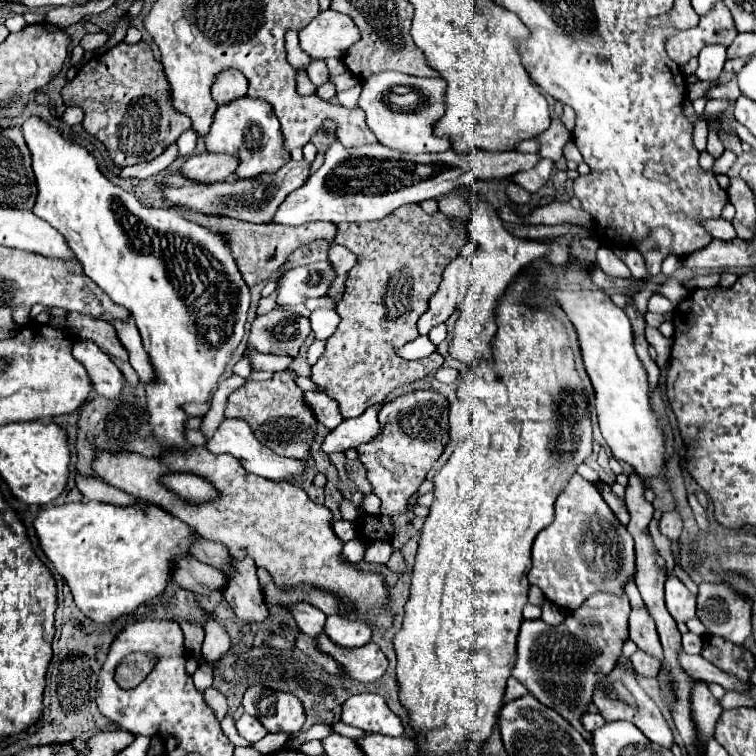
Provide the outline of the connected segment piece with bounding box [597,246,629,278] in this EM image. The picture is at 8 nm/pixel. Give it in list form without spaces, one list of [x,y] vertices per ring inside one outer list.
[[[605,246],[599,248],[597,252],[597,260],[599,260],[599,268],[607,274],[607,276],[619,276],[619,278],[627,278],[629,270],[625,268],[625,264]]]

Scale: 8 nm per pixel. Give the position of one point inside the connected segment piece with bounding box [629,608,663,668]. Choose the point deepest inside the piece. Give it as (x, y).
(642, 630)

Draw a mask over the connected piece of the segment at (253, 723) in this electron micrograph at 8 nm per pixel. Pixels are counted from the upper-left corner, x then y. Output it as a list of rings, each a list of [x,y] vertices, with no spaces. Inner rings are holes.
[[[243,714],[237,720],[237,730],[249,742],[259,742],[263,736],[269,734],[267,728],[263,728],[263,724],[259,724],[259,720],[255,716],[249,716],[249,714]]]

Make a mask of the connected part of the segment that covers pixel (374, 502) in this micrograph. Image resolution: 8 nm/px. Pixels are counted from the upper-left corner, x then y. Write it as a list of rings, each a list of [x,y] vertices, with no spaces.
[[[365,494],[363,502],[361,502],[361,508],[363,508],[365,512],[369,512],[369,514],[375,514],[375,516],[381,516],[381,510],[379,510],[379,506],[381,506],[381,500],[379,500],[375,494]]]

